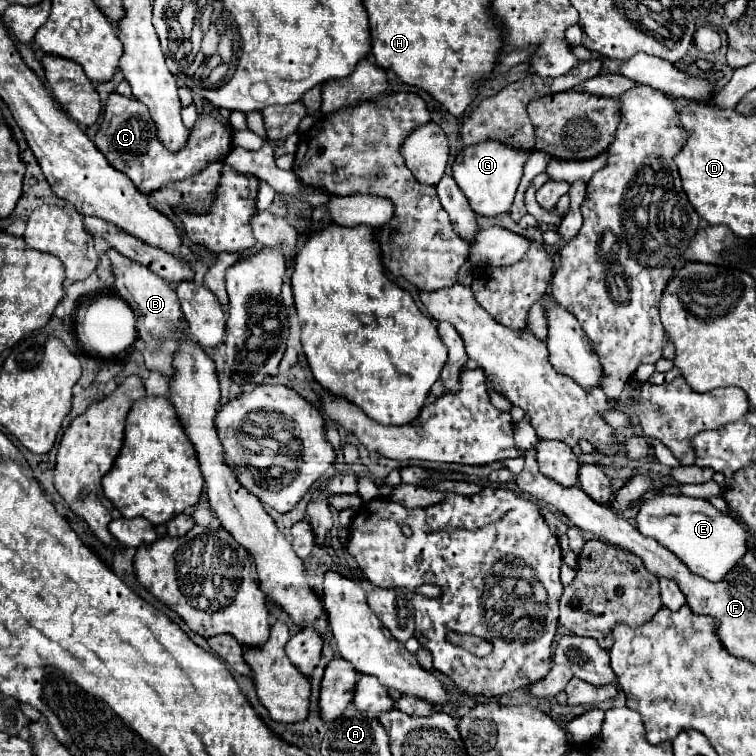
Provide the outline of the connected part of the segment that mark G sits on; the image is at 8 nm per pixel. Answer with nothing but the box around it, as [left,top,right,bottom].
[453,142,529,216]

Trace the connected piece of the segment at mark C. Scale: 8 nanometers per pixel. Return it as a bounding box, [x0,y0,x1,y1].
[95,92,233,196]

